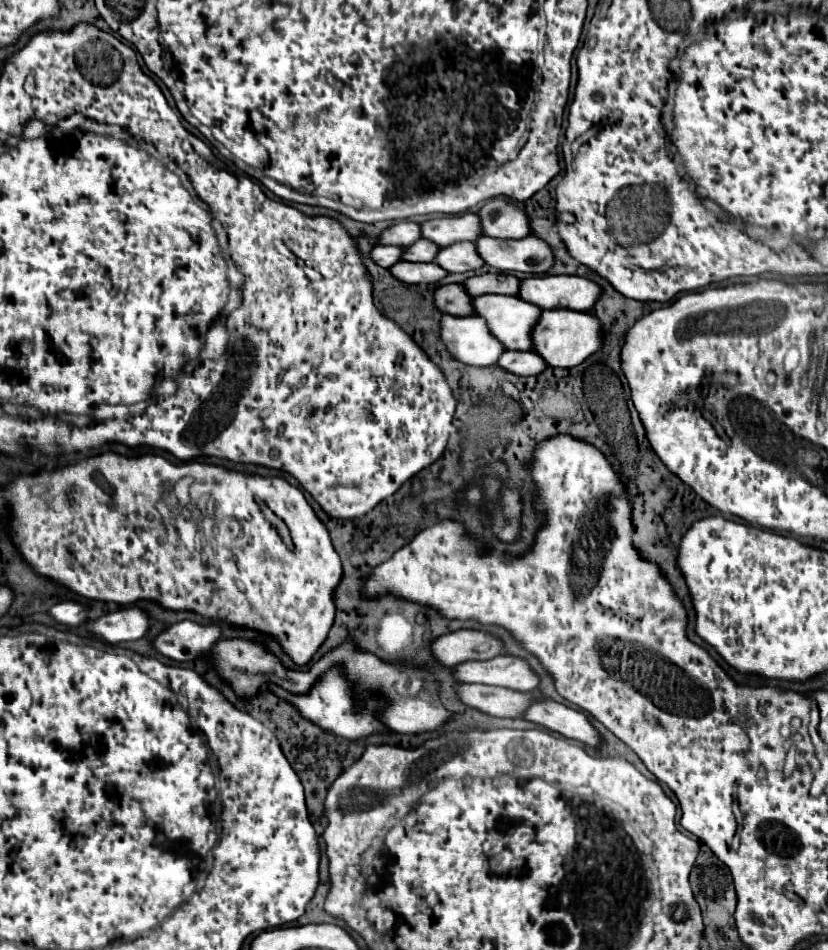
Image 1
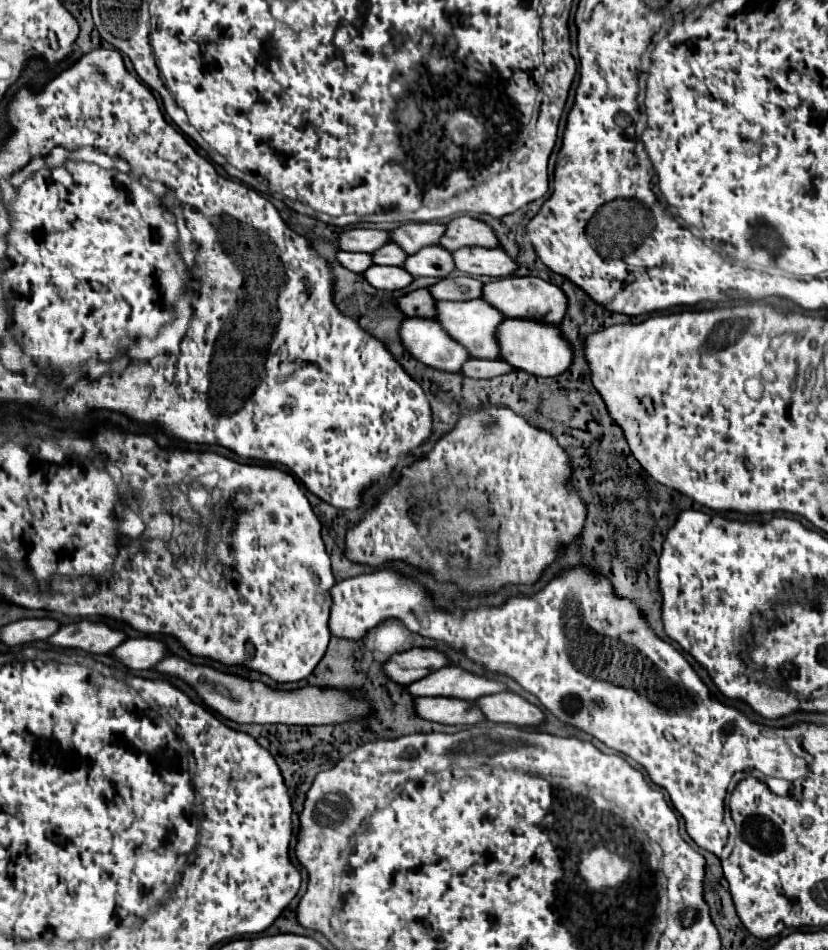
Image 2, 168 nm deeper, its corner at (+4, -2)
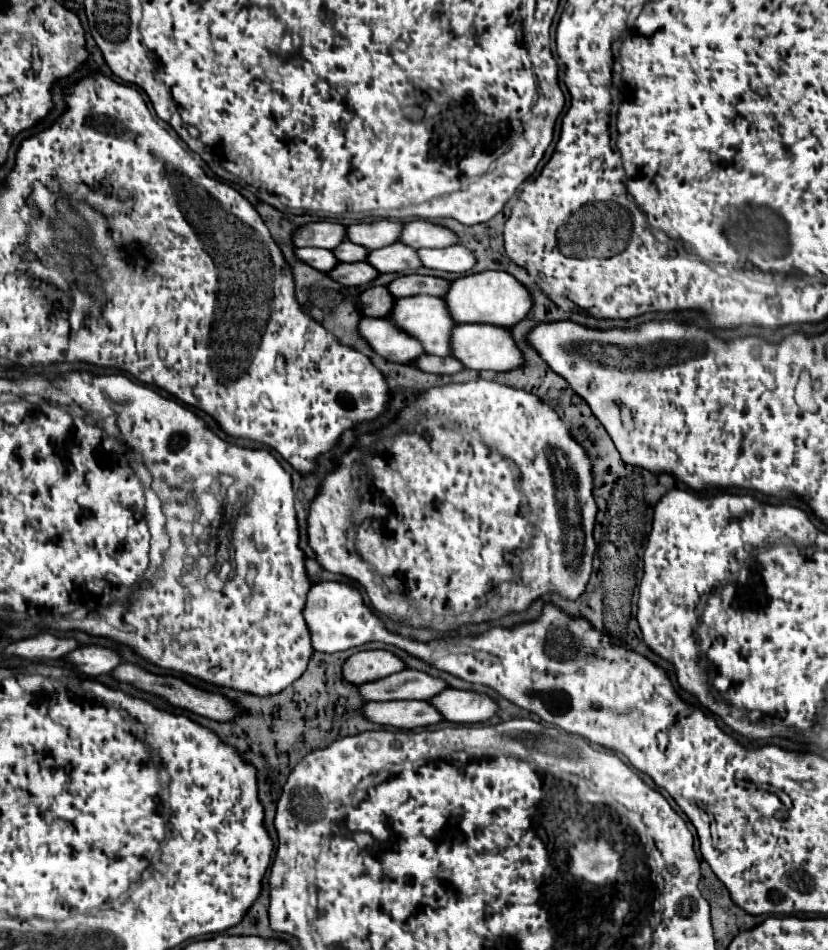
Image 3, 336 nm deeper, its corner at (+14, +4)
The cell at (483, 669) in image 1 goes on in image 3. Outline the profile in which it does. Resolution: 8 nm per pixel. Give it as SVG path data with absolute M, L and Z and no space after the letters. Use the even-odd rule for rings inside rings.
M406 669L390 677L366 683L360 693L366 701L394 701L394 699L432 699L438 691L448 689L446 681L432 677L426 671Z

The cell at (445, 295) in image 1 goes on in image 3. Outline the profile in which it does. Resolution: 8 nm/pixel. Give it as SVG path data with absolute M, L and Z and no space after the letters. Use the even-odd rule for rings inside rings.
M370 287L360 295L358 309L366 317L388 317L396 299L386 287Z

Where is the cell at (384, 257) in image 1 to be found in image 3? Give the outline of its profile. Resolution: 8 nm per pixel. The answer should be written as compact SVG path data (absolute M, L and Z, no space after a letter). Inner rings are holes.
M304 247L304 249L298 249L296 251L298 259L306 261L308 265L312 265L314 269L320 269L320 271L332 271L338 263L336 255L332 255L332 251L326 251L326 249L314 249L314 247Z

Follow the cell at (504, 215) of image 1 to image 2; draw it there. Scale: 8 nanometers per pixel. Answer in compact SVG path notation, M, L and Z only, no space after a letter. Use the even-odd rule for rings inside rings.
M462 215L446 223L446 231L440 239L440 245L448 251L456 251L462 247L492 249L492 247L498 247L498 241L486 223L472 219L468 215Z

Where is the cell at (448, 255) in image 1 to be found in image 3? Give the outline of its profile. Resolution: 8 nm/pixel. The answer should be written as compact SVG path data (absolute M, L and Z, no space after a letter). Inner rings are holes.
M392 243L388 247L370 251L366 261L380 273L416 271L422 267L422 263L418 263L418 251L414 247L406 247L404 243Z

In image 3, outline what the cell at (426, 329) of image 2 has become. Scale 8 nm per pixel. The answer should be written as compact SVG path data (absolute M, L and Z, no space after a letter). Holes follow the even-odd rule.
M366 317L360 321L358 329L378 355L394 363L412 365L424 353L422 343L412 335L406 335L396 323L390 323L388 317Z

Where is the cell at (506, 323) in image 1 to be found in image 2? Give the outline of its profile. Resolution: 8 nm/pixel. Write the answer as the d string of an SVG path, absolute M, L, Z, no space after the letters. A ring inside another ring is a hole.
M472 299L472 301L436 301L436 315L434 319L440 323L440 327L456 341L460 343L472 359L496 359L496 337L492 337L492 329L504 321L502 313L498 309L494 311L484 299Z

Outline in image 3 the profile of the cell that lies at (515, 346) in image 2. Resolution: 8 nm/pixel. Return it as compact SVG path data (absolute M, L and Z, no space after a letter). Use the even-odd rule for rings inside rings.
M462 323L456 325L452 331L452 355L464 363L466 369L482 371L512 371L524 365L524 355L518 349L512 331L506 327L494 327L486 323Z

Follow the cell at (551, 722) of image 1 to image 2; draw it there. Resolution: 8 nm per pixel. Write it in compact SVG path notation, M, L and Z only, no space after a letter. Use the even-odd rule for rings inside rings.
M510 691L480 697L474 703L482 711L486 721L492 723L512 723L520 727L530 727L540 725L544 721L544 715L536 705Z

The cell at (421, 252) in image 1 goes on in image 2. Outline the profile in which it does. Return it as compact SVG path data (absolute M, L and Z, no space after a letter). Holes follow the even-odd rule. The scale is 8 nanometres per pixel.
M388 243L380 249L376 249L376 253L372 253L372 263L374 265L402 265L404 257L408 257L408 255L400 253L400 249L396 249L396 245Z

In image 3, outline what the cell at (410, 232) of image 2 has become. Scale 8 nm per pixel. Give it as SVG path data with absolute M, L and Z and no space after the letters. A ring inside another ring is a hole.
M382 219L374 223L354 223L346 231L346 239L358 245L362 243L368 249L380 249L390 243L396 243L398 231L402 231L402 221Z

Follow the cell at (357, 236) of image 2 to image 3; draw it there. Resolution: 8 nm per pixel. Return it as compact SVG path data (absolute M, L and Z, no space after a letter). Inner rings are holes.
M332 221L311 222L302 225L294 233L296 247L334 249L342 241L346 241L346 227Z

